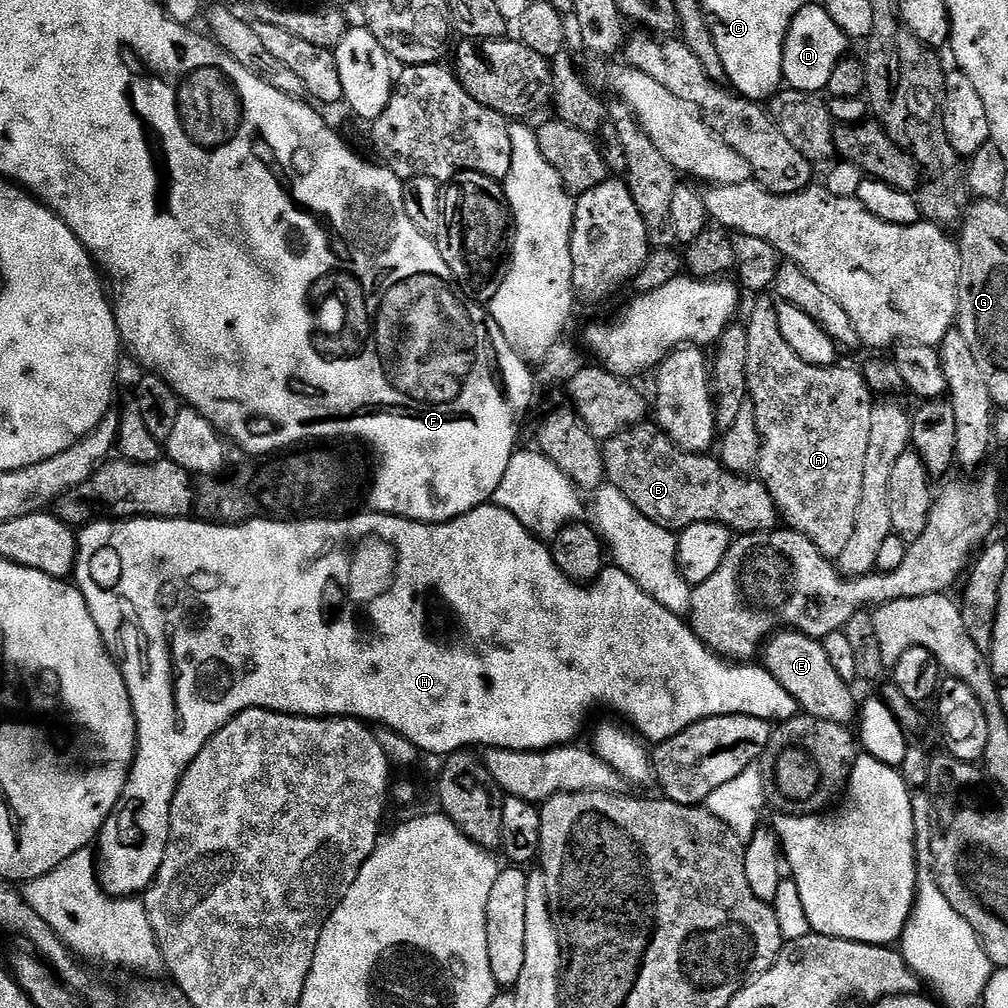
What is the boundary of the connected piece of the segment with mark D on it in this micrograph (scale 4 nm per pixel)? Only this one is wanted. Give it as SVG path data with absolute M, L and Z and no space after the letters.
M813 2L794 18L784 43L784 79L787 87L797 88L803 92L823 93L830 82L830 76L840 60L849 55L850 41L838 26L834 26L834 18L826 14L824 7Z

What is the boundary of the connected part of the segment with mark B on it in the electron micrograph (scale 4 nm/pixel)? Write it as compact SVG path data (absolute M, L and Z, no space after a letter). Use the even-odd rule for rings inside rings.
M655 422L634 424L614 434L603 441L602 451L607 483L620 490L642 515L667 529L714 522L733 533L747 534L777 527L776 503L759 479L726 470L715 455L683 452Z

